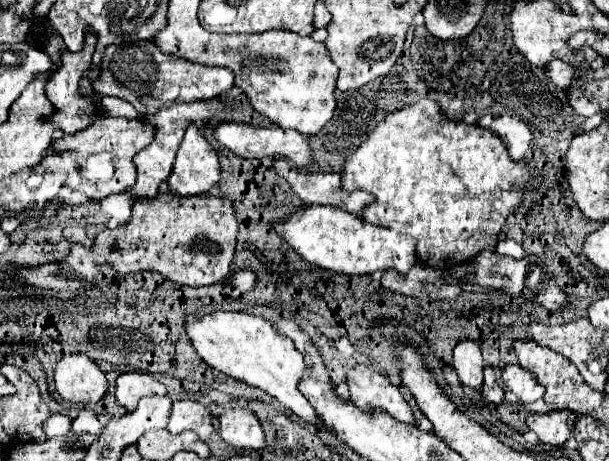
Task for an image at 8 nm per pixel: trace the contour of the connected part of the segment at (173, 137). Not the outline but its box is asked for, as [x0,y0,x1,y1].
[125,101,213,201]

